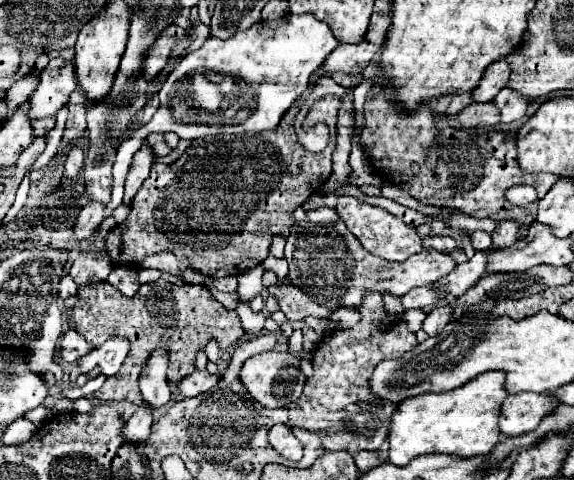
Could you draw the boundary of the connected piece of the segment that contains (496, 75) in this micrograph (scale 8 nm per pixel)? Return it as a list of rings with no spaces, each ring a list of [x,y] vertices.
[[[501,58],[501,62],[487,66],[479,86],[473,90],[473,102],[493,102],[495,94],[499,94],[499,90],[507,86],[509,74],[511,74],[511,70],[509,70],[509,64],[505,62],[505,58]]]

